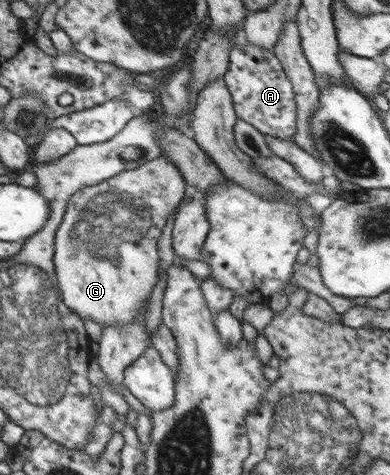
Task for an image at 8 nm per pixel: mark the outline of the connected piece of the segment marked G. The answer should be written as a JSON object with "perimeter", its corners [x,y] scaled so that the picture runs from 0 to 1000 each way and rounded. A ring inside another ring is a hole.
{"perimeter":[[[410,328],[179,413],[138,501],[138,581],[156,600],[167,642],[208,672],[233,672],[259,686],[336,680],[392,613],[403,613],[413,579],[423,579],[423,562],[413,562],[413,503],[423,503],[423,478],[444,469],[454,436],[474,427],[474,411],[485,411],[485,381],[449,343]]]}

